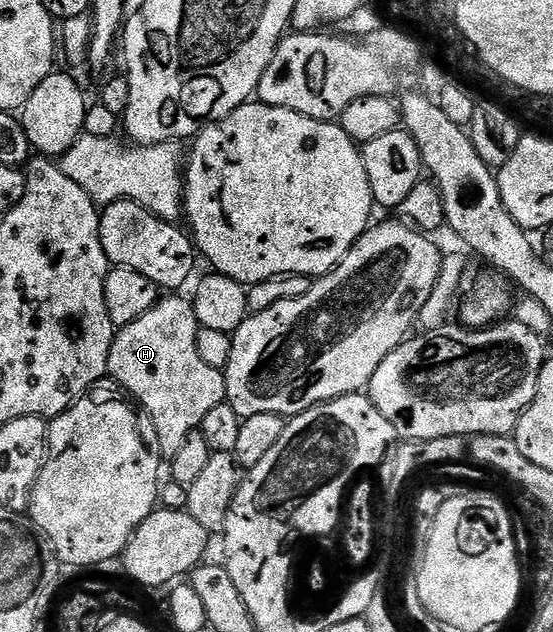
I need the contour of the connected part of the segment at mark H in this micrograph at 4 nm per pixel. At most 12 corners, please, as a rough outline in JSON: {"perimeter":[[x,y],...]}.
{"perimeter":[[160,296],[107,364],[167,459],[227,399],[188,298]]}

